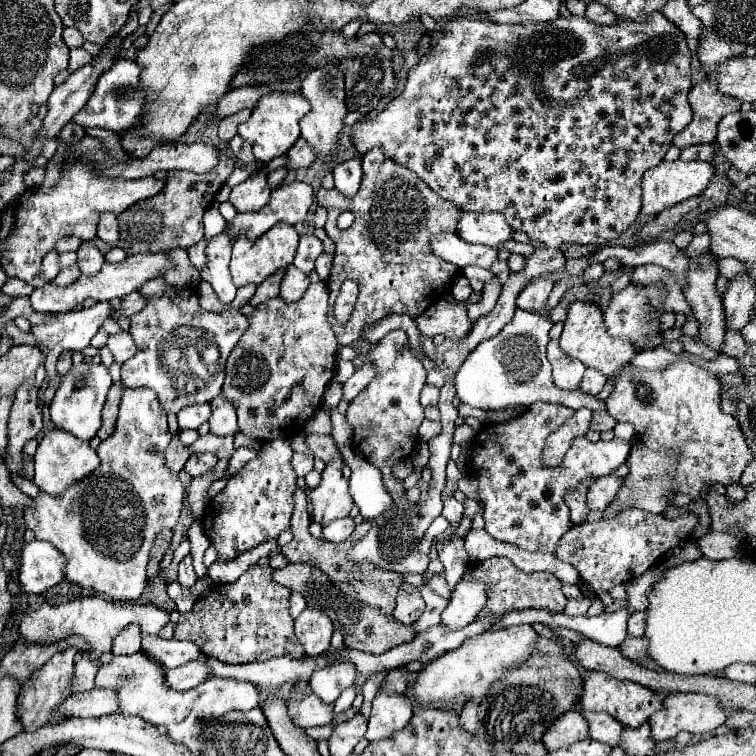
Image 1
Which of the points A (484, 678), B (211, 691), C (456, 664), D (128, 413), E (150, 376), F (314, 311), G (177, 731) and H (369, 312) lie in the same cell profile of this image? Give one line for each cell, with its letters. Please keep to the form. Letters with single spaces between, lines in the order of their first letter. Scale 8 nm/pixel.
A C
B G
D
E
F
H

